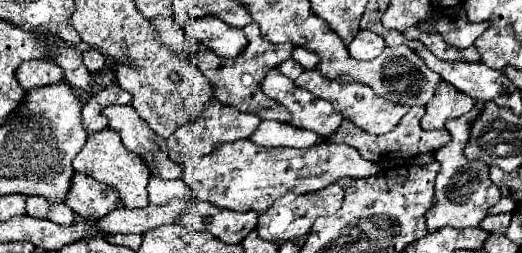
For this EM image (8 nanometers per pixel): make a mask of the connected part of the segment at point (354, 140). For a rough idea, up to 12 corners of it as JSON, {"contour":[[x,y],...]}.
{"contour":[[414,106],[398,126],[374,136],[342,120],[324,138],[346,144],[364,160],[414,158],[444,146],[446,130],[420,128],[424,106]]}

